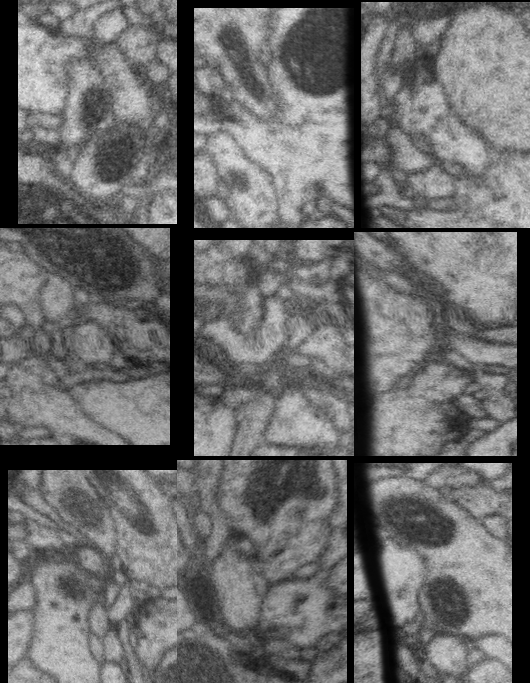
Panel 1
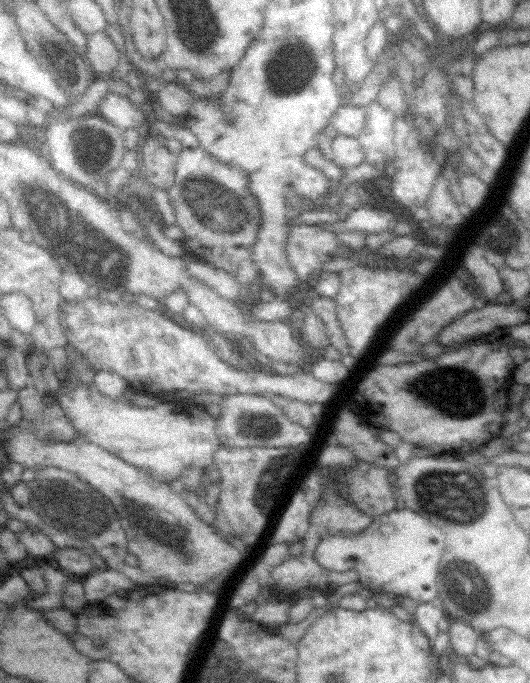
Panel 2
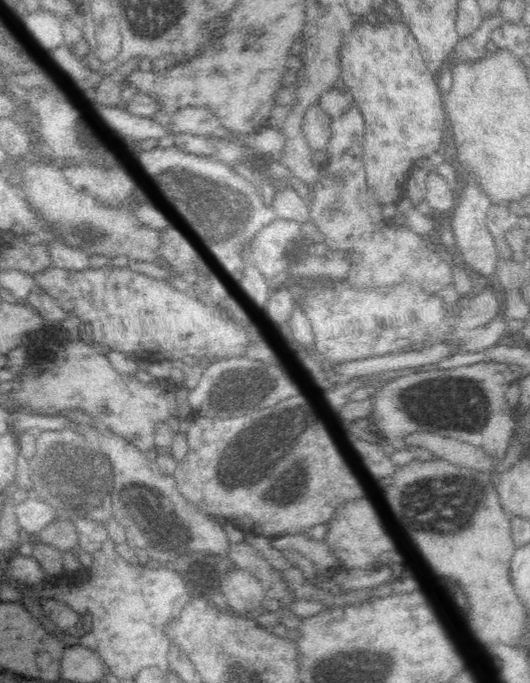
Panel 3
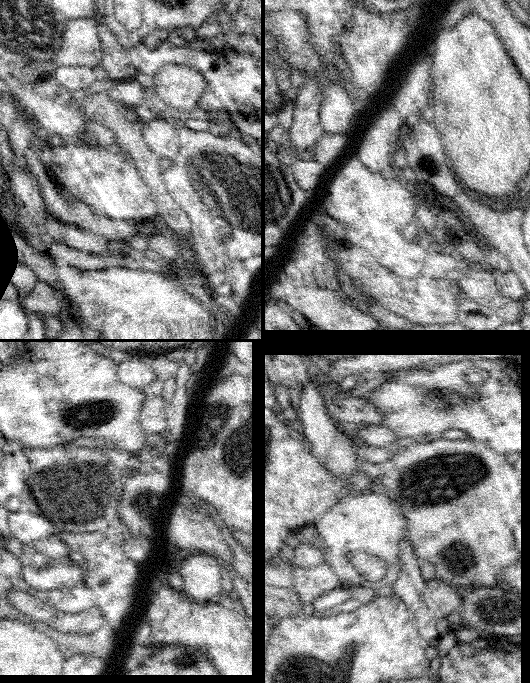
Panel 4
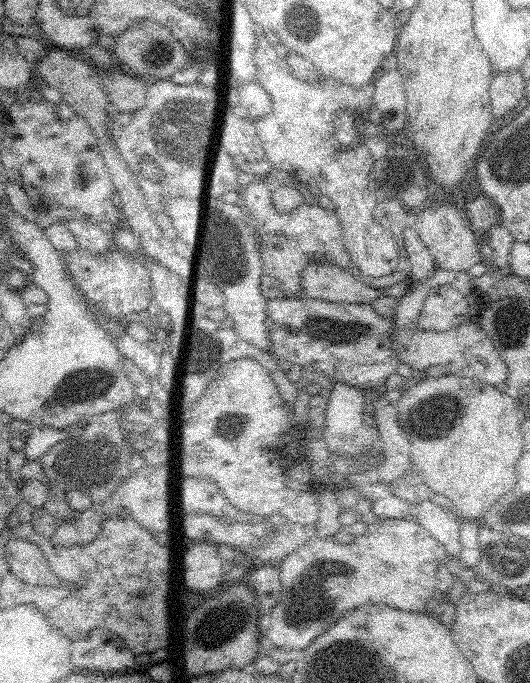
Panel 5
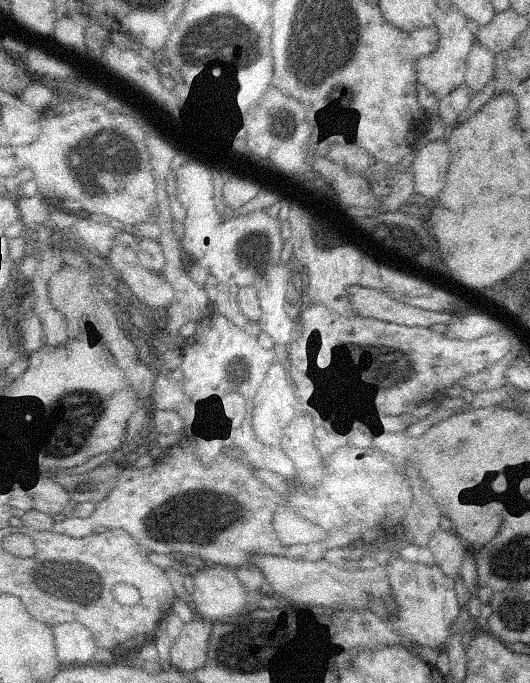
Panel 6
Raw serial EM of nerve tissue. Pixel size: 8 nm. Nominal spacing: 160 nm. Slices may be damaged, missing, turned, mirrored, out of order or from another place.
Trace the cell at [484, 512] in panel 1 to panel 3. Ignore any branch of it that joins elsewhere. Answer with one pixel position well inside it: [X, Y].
[519, 487]

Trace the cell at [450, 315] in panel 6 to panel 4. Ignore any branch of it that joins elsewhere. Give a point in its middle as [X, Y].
[311, 288]

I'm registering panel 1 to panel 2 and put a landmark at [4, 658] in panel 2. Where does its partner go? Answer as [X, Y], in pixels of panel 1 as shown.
[31, 659]

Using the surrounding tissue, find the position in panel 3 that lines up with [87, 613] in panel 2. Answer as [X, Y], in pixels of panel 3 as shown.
[68, 596]

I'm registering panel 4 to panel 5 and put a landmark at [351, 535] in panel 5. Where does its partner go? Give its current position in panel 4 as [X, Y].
[349, 603]

